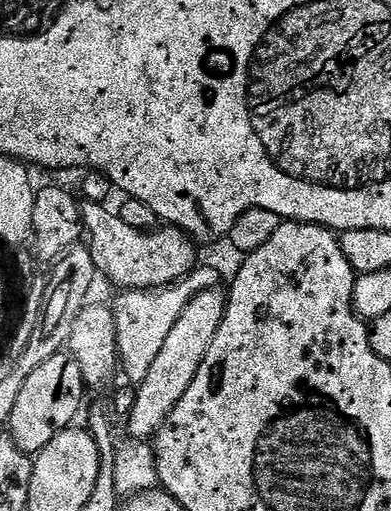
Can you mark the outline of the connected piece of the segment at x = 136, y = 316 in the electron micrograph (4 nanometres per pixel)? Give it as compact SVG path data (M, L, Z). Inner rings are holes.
M202 265L171 285L123 290L113 298L119 364L123 375L125 373L132 381L131 384L141 384L145 375L148 375L148 370L152 367L153 360L160 355L160 347L164 345L169 332L172 331L173 324L191 299L200 291L214 289L221 284L219 271L214 267Z

